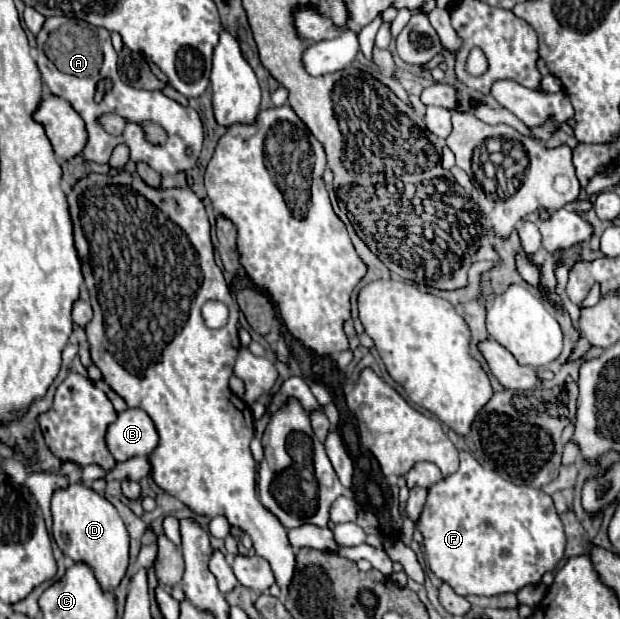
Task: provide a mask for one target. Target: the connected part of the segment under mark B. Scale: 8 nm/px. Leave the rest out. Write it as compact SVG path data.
M125 409L107 429L107 449L115 461L127 461L129 457L147 457L159 443L157 429L143 413L143 409Z

